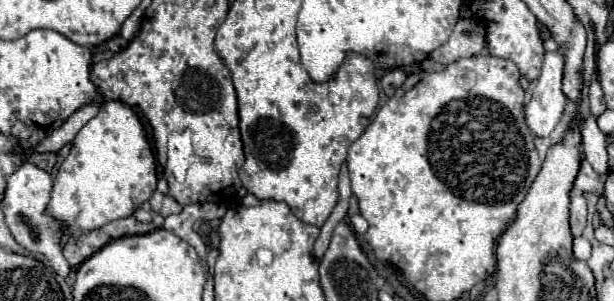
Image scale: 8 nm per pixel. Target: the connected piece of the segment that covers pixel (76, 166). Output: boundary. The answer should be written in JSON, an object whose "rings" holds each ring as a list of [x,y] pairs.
{"rings":[[[111,100],[75,136],[71,152],[57,172],[47,212],[69,224],[63,234],[65,240],[67,234],[81,236],[111,220],[131,216],[151,198],[155,188],[155,158],[141,120],[127,104]]]}

